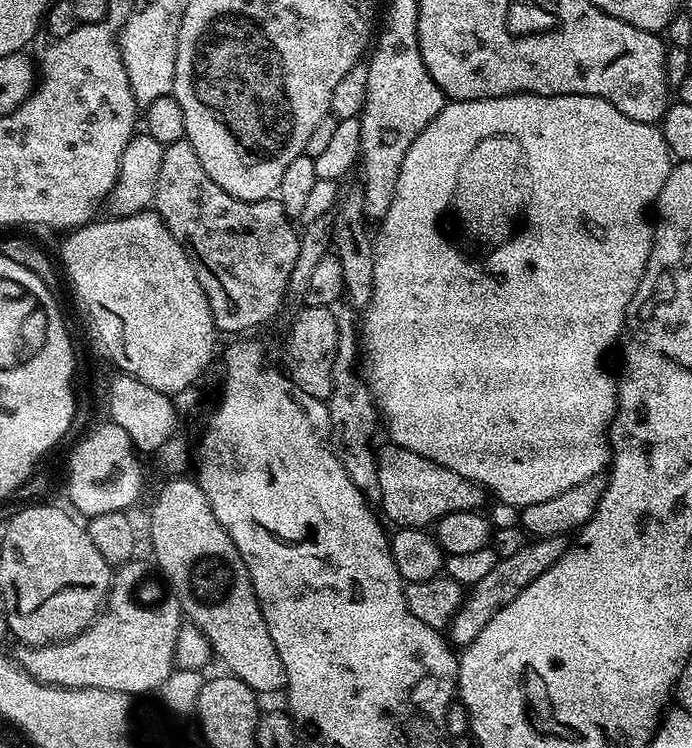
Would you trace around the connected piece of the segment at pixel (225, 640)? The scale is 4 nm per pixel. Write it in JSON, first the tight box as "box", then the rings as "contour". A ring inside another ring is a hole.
{"box":[148,478,288,693],"contour":[[[168,478],[157,490],[148,512],[148,536],[152,539],[156,564],[172,587],[171,595],[180,601],[183,615],[209,640],[215,659],[220,659],[231,675],[246,682],[256,693],[283,693],[288,683],[286,666],[282,666],[282,658],[278,658],[278,646],[274,646],[270,630],[266,630],[266,618],[262,618],[260,603],[252,589],[250,570],[246,570],[246,562],[242,562],[242,554],[238,554],[238,546],[234,546],[230,534],[222,530],[222,522],[214,518],[214,510],[210,510],[210,502],[206,494],[202,494],[200,485],[192,478],[180,479],[184,478]]]}

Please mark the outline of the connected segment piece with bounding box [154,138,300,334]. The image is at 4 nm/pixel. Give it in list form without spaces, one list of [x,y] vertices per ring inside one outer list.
[[[187,138],[164,145],[162,171],[158,174],[158,190],[154,201],[155,211],[168,224],[168,229],[184,246],[184,251],[192,260],[198,274],[198,282],[210,302],[212,317],[221,333],[248,334],[251,328],[264,324],[289,295],[288,283],[298,258],[300,232],[295,228],[293,217],[280,205],[279,199],[243,200],[226,194],[198,162],[194,146]]]

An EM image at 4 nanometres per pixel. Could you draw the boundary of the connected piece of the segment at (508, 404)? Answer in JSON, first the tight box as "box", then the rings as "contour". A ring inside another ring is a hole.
{"box":[362,92,674,510],"contour":[[[518,92],[515,96],[487,96],[481,100],[454,100],[445,103],[443,110],[434,118],[434,122],[430,122],[430,126],[426,126],[426,130],[422,130],[422,134],[418,134],[418,138],[414,138],[410,150],[406,150],[406,158],[402,158],[402,170],[398,174],[398,186],[394,190],[394,202],[390,202],[390,210],[386,210],[384,219],[379,221],[378,228],[380,228],[380,233],[375,233],[372,245],[372,253],[374,254],[374,286],[372,287],[370,302],[362,312],[362,348],[363,351],[364,348],[368,351],[368,372],[366,368],[368,390],[372,393],[373,400],[376,401],[376,406],[383,423],[384,420],[388,423],[388,432],[392,435],[389,436],[391,443],[400,444],[403,448],[414,450],[418,454],[430,458],[438,466],[446,466],[446,470],[454,470],[454,474],[462,474],[462,478],[479,484],[481,488],[487,490],[491,495],[493,492],[496,495],[494,497],[497,501],[510,503],[513,509],[516,510],[525,508],[531,504],[546,502],[550,498],[562,494],[562,490],[570,490],[570,486],[578,486],[578,482],[586,482],[586,478],[601,475],[605,471],[603,469],[604,463],[607,460],[609,463],[610,460],[610,429],[616,419],[616,380],[613,377],[608,377],[608,372],[604,369],[604,359],[607,358],[608,351],[612,348],[612,343],[619,338],[620,332],[622,336],[622,333],[625,331],[626,321],[630,316],[628,307],[631,304],[633,307],[636,300],[638,282],[646,270],[646,262],[652,249],[654,224],[650,219],[650,213],[653,211],[656,201],[660,199],[662,186],[666,186],[666,178],[672,173],[673,167],[674,157],[672,151],[666,146],[664,133],[657,125],[647,124],[646,122],[634,122],[634,118],[626,118],[626,114],[622,114],[622,110],[618,110],[610,102],[606,102],[597,96],[539,96],[533,92]],[[491,136],[508,136],[522,146],[524,157],[528,159],[528,169],[532,175],[532,201],[528,203],[526,219],[523,221],[519,231],[509,236],[503,244],[495,245],[491,249],[492,253],[485,260],[467,260],[440,233],[440,228],[436,223],[443,218],[444,211],[447,208],[449,211],[450,205],[453,203],[456,195],[458,170],[462,170],[462,162],[466,162],[466,154],[470,154],[470,150],[474,150],[474,146],[478,146],[478,142],[482,142]]]}

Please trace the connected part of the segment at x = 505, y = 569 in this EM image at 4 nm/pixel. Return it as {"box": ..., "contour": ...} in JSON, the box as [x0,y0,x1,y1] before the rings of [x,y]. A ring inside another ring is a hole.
{"box":[446,536,569,649],"contour":[[[541,536],[529,539],[528,544],[516,553],[499,557],[494,570],[489,570],[478,583],[467,589],[464,601],[446,629],[447,639],[457,649],[467,648],[470,642],[474,642],[474,638],[478,638],[478,634],[482,634],[482,626],[486,626],[486,622],[490,622],[490,618],[494,618],[494,614],[498,614],[498,610],[506,606],[506,602],[526,590],[526,586],[530,586],[530,582],[534,582],[538,574],[546,574],[546,570],[554,566],[558,558],[562,558],[568,546],[569,541],[563,536]]]}

